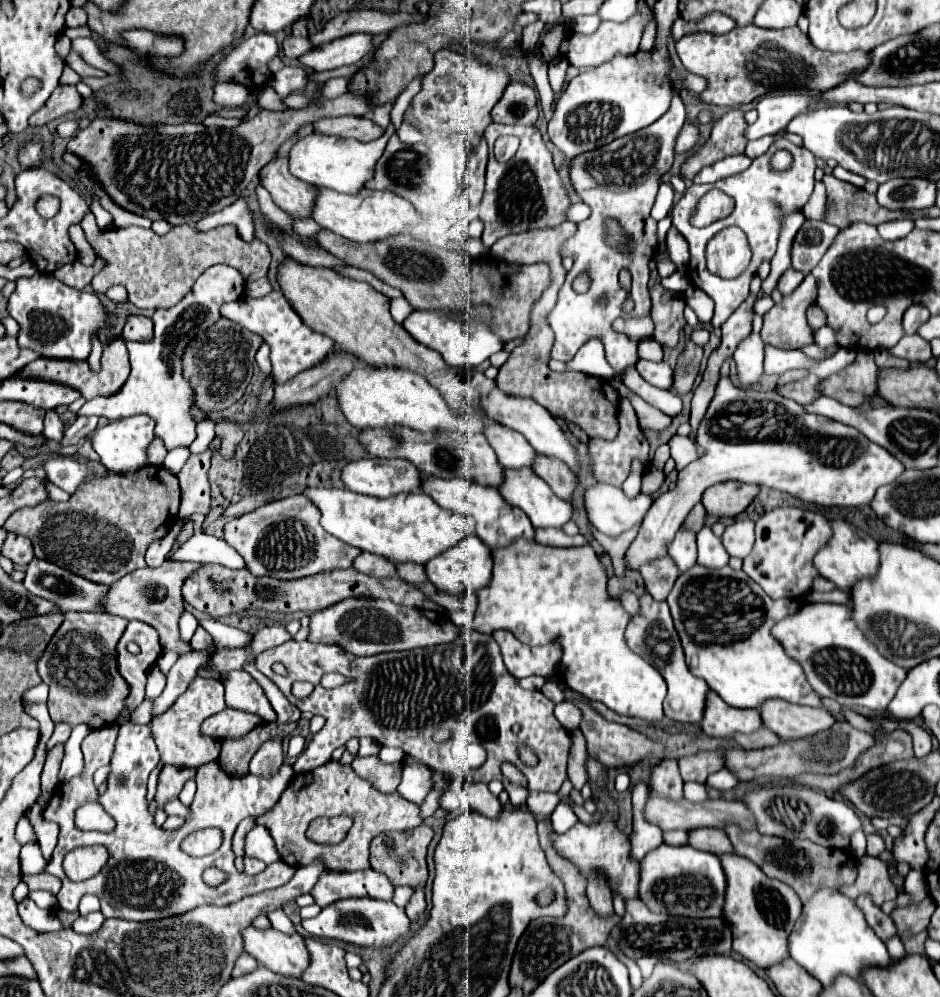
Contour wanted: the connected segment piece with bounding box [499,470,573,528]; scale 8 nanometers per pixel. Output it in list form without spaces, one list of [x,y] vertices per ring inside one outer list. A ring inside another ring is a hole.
[[[507,470],[507,484],[499,492],[511,506],[521,508],[535,528],[561,528],[573,518],[573,506],[557,498],[537,474]]]

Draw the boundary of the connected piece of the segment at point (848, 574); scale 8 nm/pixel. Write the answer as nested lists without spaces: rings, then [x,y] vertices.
[[[833,520],[833,538],[831,544],[823,552],[815,556],[815,568],[819,568],[819,574],[827,580],[831,580],[839,590],[851,592],[851,588],[863,580],[863,578],[875,578],[879,572],[879,544],[865,534],[859,528],[853,528],[853,524],[845,520]]]

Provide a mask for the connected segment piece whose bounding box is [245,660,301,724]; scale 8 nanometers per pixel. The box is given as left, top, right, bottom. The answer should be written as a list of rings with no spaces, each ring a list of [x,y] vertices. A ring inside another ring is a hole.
[[[253,660],[245,666],[245,670],[251,672],[251,674],[255,676],[255,680],[257,680],[257,682],[263,686],[263,690],[267,692],[267,698],[269,698],[275,714],[277,714],[275,724],[291,724],[291,722],[299,720],[299,714],[301,714],[301,712],[299,712],[295,706],[291,706],[291,704],[287,702],[287,698],[283,696],[283,692],[279,692],[279,688],[275,688],[275,684],[271,684],[271,682],[255,668]]]

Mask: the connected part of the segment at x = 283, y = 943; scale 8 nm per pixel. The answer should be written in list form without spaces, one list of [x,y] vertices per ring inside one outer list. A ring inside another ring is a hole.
[[[247,928],[243,932],[245,952],[255,956],[255,960],[281,976],[301,978],[309,968],[309,952],[305,946],[305,938],[299,934],[285,936],[277,930],[257,930]]]

